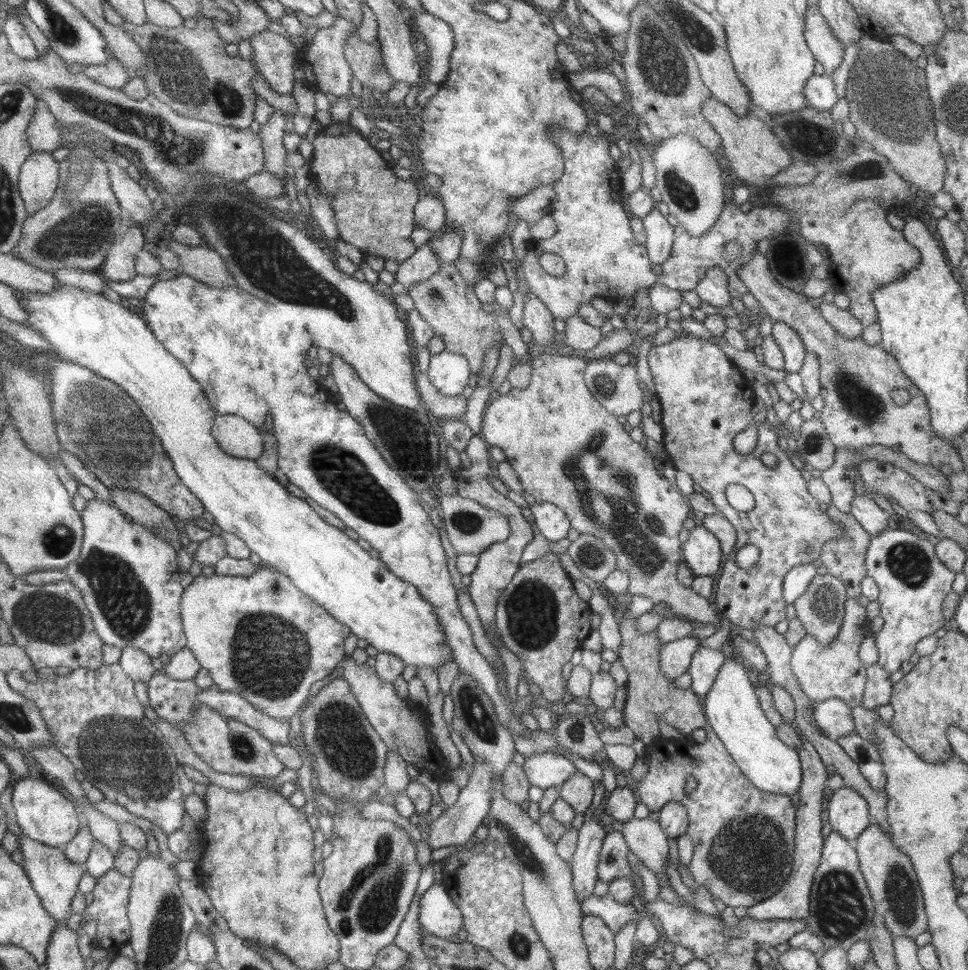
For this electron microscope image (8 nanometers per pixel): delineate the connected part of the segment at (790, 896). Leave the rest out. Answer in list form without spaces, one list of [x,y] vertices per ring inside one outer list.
[[[795,721],[790,722],[793,729],[800,735],[800,740],[803,742],[797,746],[796,750],[801,760],[802,780],[799,788],[800,802],[796,809],[795,825],[795,851],[793,854],[793,865],[791,873],[787,881],[781,886],[781,889],[770,898],[762,901],[762,903],[754,904],[748,907],[747,916],[758,920],[807,920],[810,914],[810,896],[811,886],[814,880],[815,872],[817,871],[821,852],[823,849],[824,838],[820,830],[822,828],[822,802],[824,802],[825,782],[829,775],[829,768],[822,762],[818,751],[814,745],[801,733],[799,726]]]

